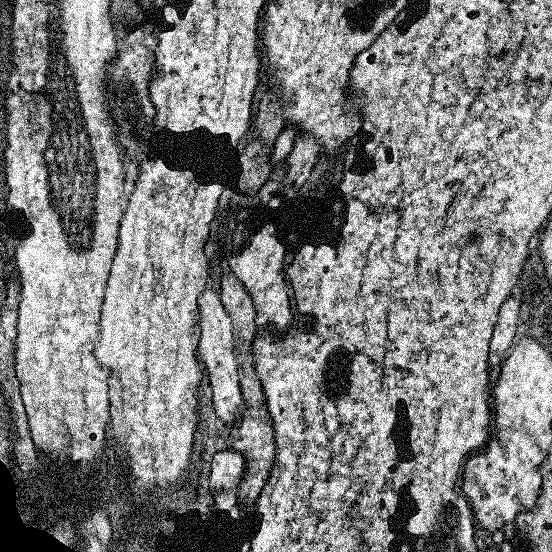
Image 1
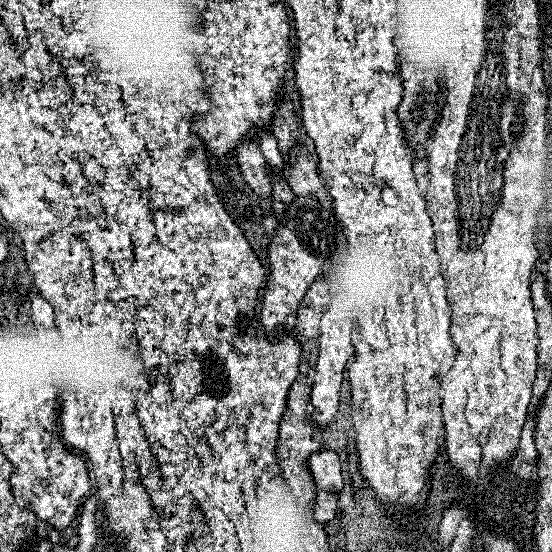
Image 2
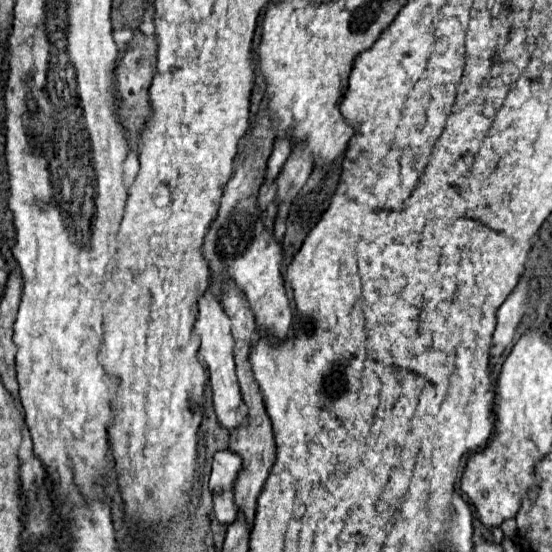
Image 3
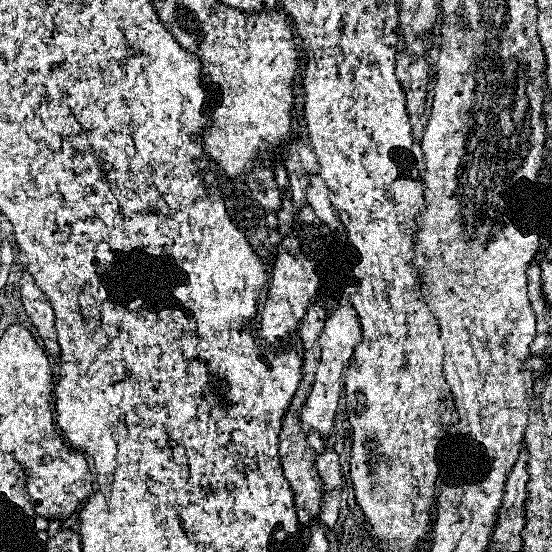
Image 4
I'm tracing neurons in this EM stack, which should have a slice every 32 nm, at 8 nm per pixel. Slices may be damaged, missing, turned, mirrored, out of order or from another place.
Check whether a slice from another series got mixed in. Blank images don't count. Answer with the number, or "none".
none

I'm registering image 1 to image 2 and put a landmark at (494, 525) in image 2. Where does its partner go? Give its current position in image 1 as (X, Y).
(57, 525)

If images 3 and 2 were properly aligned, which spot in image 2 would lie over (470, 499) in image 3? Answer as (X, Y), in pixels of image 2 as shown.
(81, 499)

